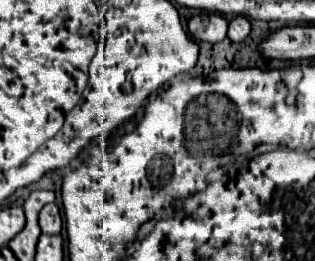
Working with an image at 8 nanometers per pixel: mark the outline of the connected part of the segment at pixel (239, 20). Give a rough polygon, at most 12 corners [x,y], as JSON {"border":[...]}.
{"border":[[235,17],[229,23],[231,41],[239,43],[251,31],[245,17]]}

